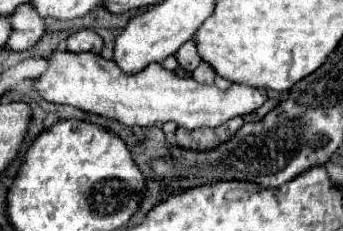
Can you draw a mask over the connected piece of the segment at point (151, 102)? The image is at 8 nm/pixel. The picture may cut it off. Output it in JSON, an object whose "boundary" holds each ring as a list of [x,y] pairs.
{"boundary":[[[57,49],[49,61],[49,69],[35,83],[35,89],[45,101],[73,105],[89,113],[117,119],[125,125],[149,127],[155,123],[175,121],[187,129],[219,127],[221,123],[247,115],[263,105],[263,93],[255,87],[233,85],[231,89],[221,91],[215,85],[201,85],[193,77],[179,77],[163,69],[159,63],[151,63],[139,73],[125,75],[119,71],[115,61],[109,61],[97,53],[75,55]]]}

